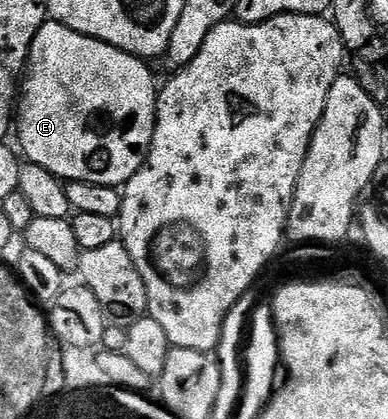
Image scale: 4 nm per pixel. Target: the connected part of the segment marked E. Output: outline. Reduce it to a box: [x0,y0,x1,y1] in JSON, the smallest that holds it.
[16,20,159,186]

